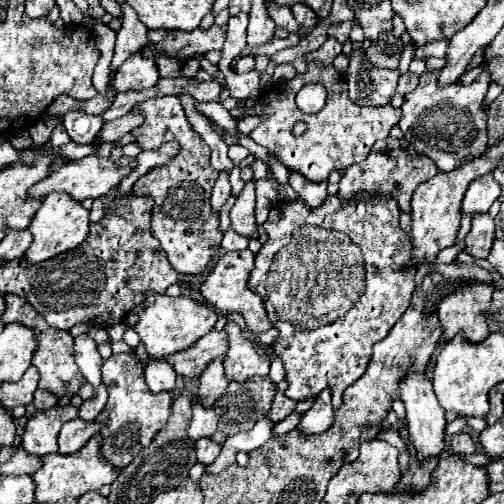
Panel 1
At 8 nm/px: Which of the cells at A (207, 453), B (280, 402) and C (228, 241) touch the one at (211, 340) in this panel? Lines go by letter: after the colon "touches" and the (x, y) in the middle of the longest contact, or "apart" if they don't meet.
A: apart
B: apart
C: apart

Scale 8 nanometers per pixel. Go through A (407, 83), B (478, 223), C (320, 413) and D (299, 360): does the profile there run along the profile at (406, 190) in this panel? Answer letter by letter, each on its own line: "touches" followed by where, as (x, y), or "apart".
A: apart
B: apart
C: apart
D: touches (371, 196)

